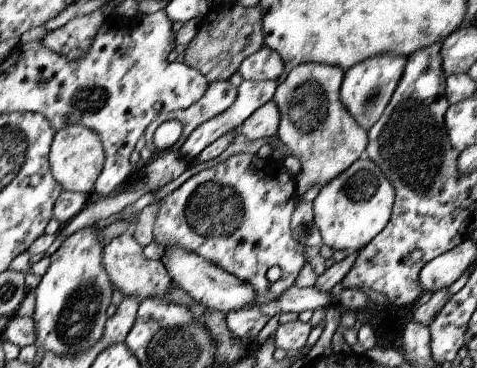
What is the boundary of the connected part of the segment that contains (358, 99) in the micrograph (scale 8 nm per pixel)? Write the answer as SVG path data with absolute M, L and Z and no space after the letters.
M384 53L370 57L354 65L353 68L345 70L346 75L341 89L343 105L346 105L346 108L354 116L355 121L358 121L358 124L366 130L369 131L385 111L385 107L387 107L403 75L407 58L403 57L403 55Z

